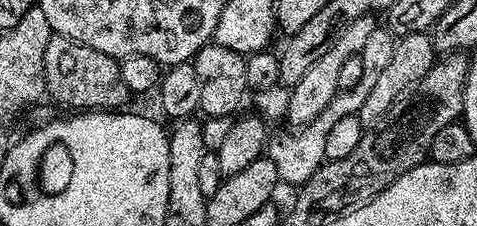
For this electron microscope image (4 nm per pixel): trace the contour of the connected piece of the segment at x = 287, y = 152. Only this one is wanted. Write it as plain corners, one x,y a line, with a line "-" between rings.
379,25
372,33
372,37
368,37
368,45
364,45
362,50
361,57
364,61
364,73
361,74
360,81
356,81
356,85
352,85
352,89
347,91
339,90
329,105
305,127
295,130
293,133
286,130
287,132
282,131
279,135
271,134
269,136
268,158
272,161
272,165
276,165
276,173
283,184
304,184
318,172
319,167
326,159
324,144
328,138
328,132
332,130
332,124
340,121
340,117
358,114
358,110
364,105
368,93
372,93
381,71
387,67
388,60
392,58
392,49
395,42
395,36
385,26

